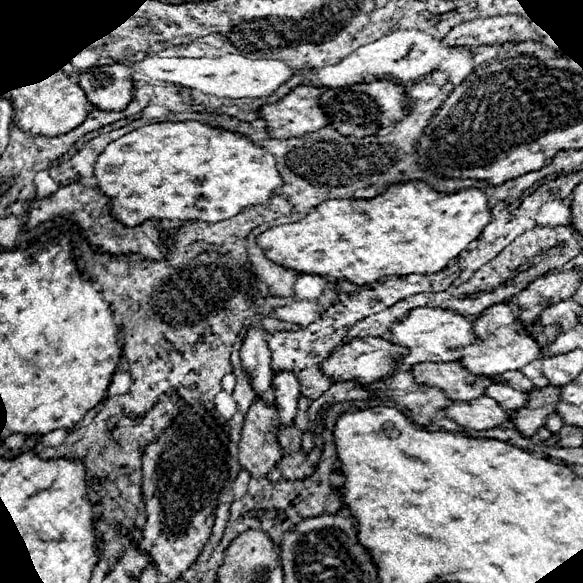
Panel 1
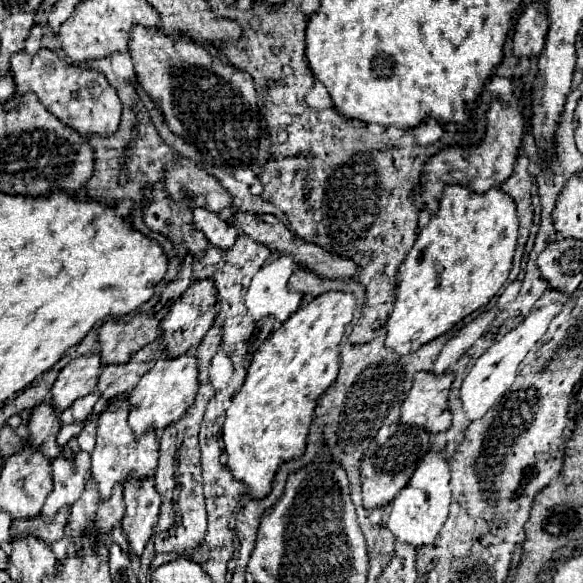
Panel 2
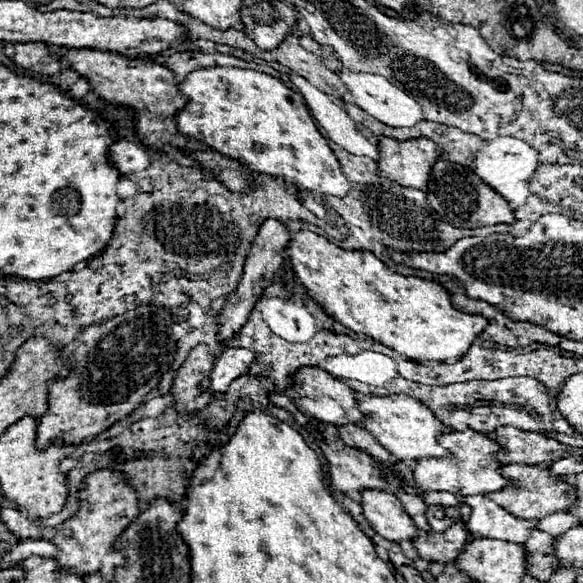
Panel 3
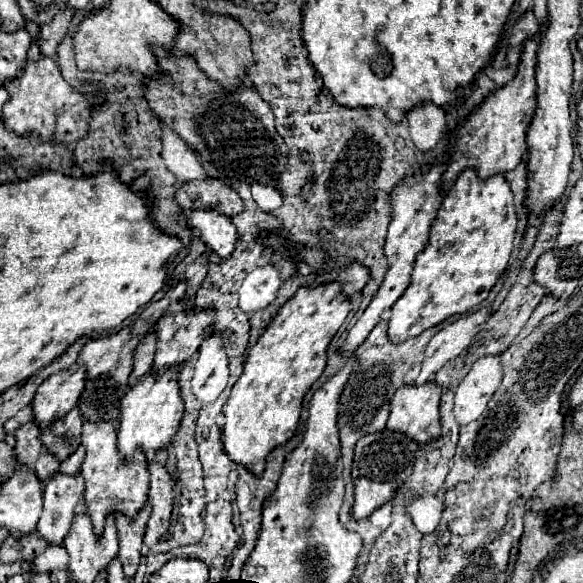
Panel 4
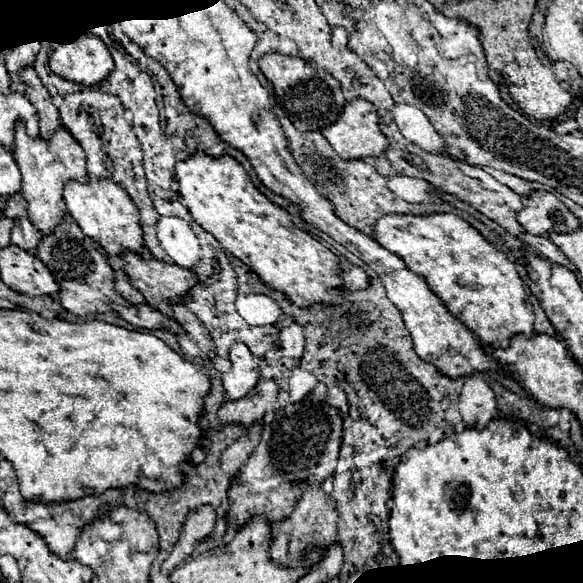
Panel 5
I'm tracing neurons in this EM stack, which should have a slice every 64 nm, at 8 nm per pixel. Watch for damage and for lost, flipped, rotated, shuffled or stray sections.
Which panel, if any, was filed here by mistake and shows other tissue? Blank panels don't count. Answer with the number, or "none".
none

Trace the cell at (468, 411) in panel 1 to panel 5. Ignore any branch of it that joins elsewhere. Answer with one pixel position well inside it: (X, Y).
(24, 272)

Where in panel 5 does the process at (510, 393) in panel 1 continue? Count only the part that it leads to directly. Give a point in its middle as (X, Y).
(24, 233)

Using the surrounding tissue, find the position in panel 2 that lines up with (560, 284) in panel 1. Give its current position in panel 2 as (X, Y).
(142, 515)

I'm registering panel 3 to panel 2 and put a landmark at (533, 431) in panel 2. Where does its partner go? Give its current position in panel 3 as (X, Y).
(431, 50)

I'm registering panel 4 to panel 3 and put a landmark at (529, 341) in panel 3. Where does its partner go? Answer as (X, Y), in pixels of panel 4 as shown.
(242, 529)

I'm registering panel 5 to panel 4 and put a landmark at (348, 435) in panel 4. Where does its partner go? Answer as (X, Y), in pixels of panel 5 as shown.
(293, 137)

